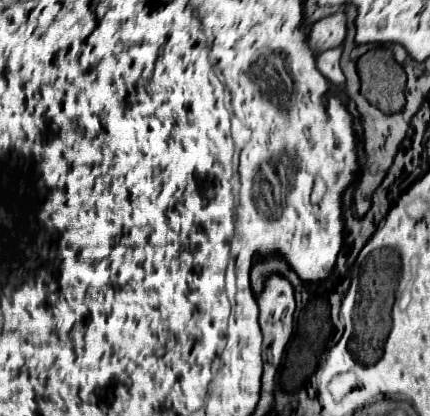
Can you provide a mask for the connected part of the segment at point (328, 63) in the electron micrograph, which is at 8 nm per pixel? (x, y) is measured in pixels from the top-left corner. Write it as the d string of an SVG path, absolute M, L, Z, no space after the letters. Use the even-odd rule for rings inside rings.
M341 47L337 49L329 49L327 53L319 53L317 57L317 67L319 71L331 81L331 83L343 83L345 81L345 75L339 67L339 57L341 57Z

